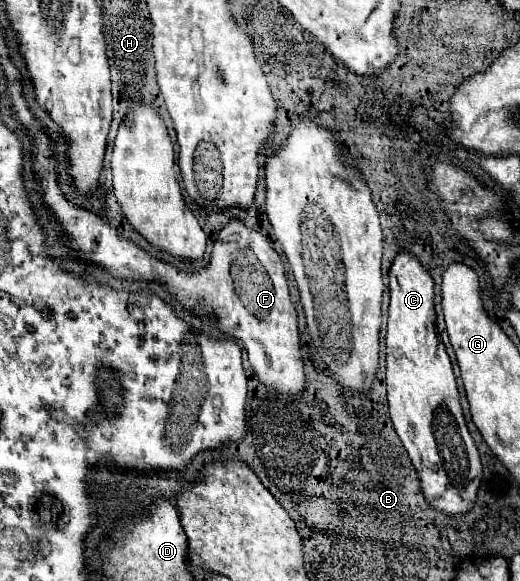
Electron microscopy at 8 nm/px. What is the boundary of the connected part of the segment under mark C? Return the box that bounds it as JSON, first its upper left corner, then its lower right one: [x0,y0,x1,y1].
[386,252,482,516]

